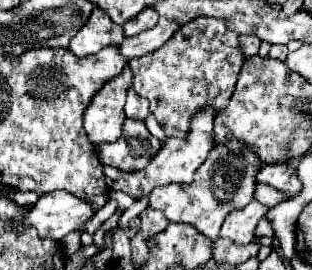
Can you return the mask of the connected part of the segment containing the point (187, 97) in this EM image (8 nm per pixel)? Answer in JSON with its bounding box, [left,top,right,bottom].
[129,17,245,137]

